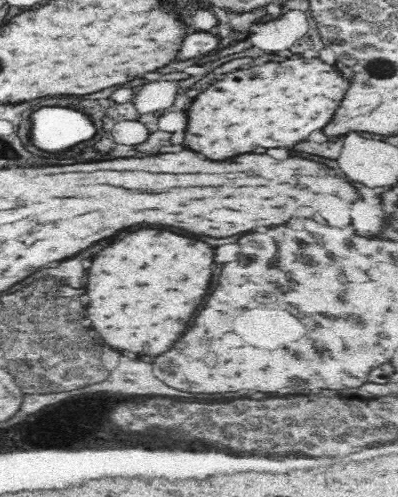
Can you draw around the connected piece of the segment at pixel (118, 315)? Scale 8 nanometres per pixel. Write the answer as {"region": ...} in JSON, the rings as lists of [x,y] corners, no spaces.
{"region":[[[155,228],[127,234],[113,246],[103,248],[87,270],[87,318],[111,348],[139,356],[159,356],[171,350],[167,346],[173,346],[175,338],[187,330],[197,304],[209,292],[211,264],[213,248],[189,236]]]}

